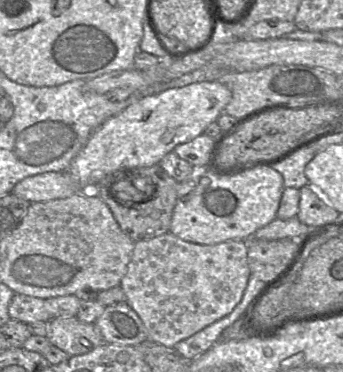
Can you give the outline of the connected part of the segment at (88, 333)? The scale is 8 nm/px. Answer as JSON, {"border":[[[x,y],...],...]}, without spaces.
{"border":[[[76,317],[52,318],[46,337],[51,345],[69,356],[86,354],[104,344],[100,332],[93,323],[83,323]]]}

